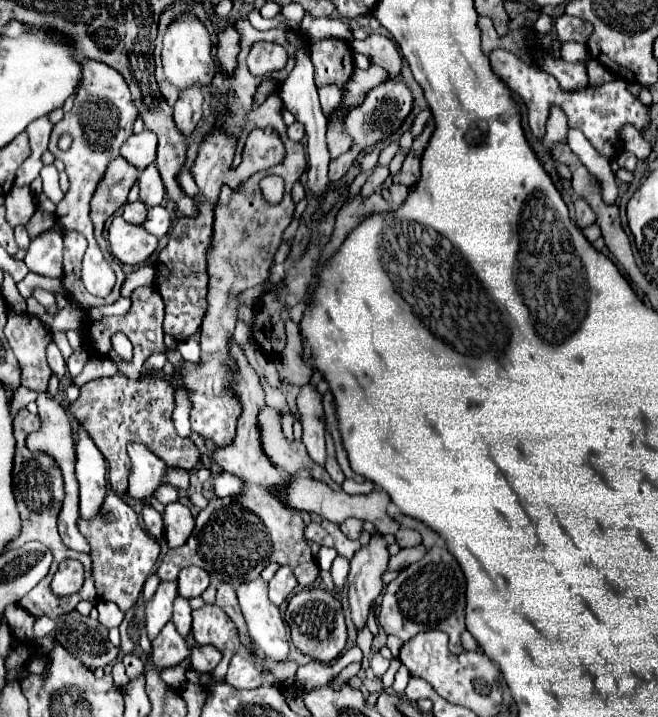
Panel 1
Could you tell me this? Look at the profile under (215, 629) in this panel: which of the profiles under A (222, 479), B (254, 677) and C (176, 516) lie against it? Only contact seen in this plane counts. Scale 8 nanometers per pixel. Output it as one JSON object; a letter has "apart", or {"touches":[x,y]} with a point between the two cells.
{"A":"apart","B":{"touches":[229,662]},"C":"apart"}

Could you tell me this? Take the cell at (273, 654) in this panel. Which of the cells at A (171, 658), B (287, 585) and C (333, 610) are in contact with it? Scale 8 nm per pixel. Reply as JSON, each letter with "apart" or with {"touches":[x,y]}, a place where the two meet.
{"A":"apart","B":{"touches":[268,597]},"C":{"touches":[288,631]}}

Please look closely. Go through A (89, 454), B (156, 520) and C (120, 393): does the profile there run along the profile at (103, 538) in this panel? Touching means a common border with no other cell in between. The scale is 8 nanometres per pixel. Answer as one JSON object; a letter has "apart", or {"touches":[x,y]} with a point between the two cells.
{"A":{"touches":[98,511]},"B":{"touches":[150,534]},"C":{"touches":[115,492]}}

